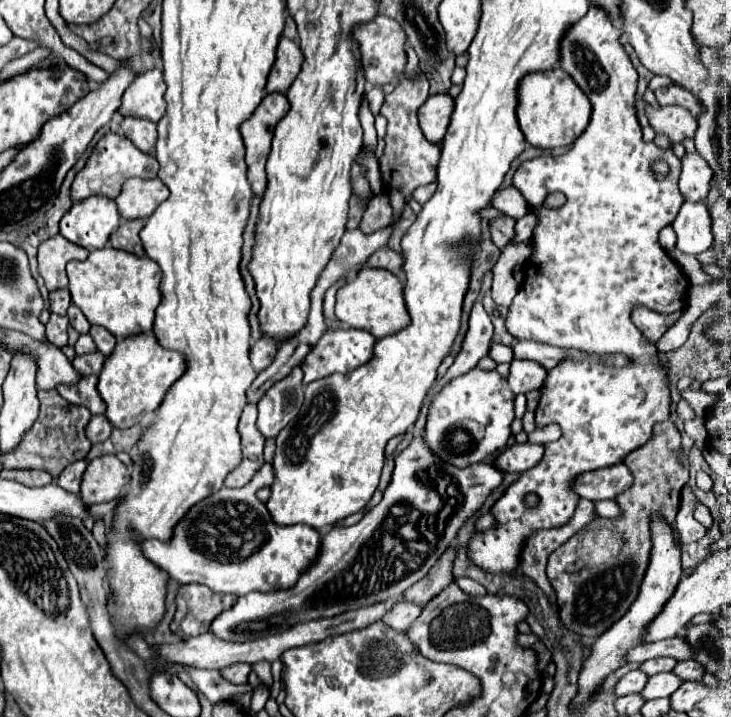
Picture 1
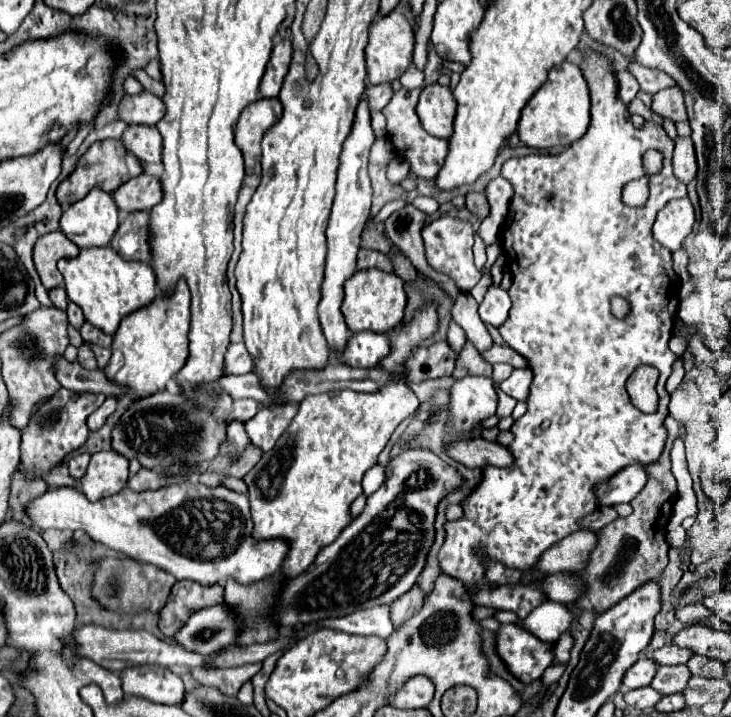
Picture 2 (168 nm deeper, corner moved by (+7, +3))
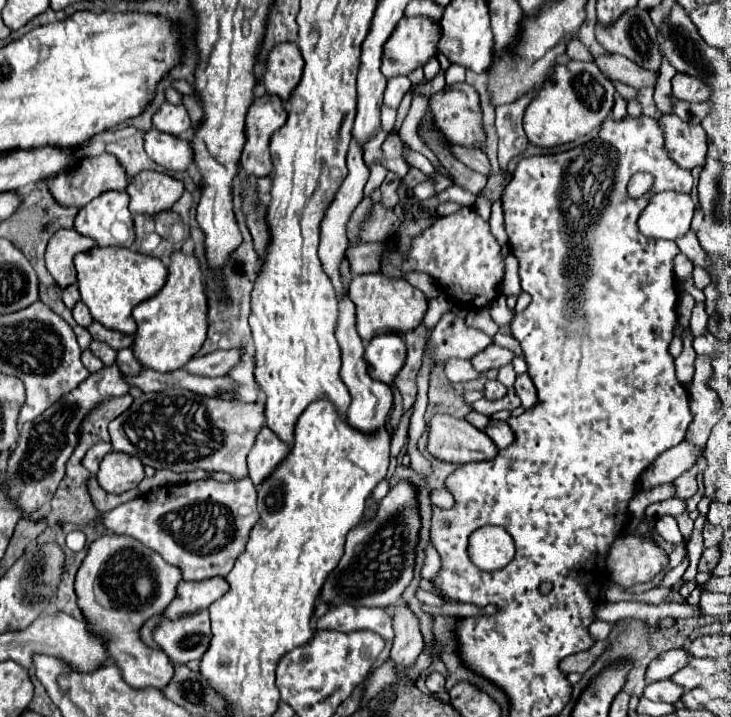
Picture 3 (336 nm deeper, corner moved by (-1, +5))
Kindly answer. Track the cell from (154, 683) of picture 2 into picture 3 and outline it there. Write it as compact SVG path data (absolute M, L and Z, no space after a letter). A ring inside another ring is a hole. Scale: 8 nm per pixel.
M101 536L91 542L87 556L77 572L75 592L89 628L109 640L109 658L121 668L123 680L137 690L165 688L175 674L169 656L153 650L139 640L139 628L155 614L163 614L175 598L175 588L181 582L181 570L167 564L157 552L145 548L129 536Z

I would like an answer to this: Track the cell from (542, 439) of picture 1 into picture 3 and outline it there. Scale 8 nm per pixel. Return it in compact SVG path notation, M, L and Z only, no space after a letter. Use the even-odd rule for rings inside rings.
M493 420L493 422L487 426L485 434L487 434L489 438L493 438L495 444L497 444L501 450L509 448L509 446L515 442L515 434L513 434L513 430L511 430L511 426L509 426L507 422L497 422L497 420Z

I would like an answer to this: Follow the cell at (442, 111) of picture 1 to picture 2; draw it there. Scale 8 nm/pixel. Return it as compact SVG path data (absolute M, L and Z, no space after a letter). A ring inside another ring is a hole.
M429 84L421 90L417 116L423 128L437 138L449 138L453 134L453 120L457 112L457 100L451 88L441 84Z

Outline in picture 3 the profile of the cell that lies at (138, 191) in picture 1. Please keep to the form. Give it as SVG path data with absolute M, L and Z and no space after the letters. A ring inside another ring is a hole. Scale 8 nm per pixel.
M141 172L127 186L131 198L129 210L133 214L157 214L169 210L183 194L183 182L165 172Z

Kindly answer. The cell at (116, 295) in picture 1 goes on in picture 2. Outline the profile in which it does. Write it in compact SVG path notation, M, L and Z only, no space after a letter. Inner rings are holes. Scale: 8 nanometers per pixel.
M111 246L81 250L75 258L63 258L59 272L65 278L65 290L71 302L81 306L85 320L105 334L115 334L121 318L147 306L157 296L155 272L149 264L121 258Z

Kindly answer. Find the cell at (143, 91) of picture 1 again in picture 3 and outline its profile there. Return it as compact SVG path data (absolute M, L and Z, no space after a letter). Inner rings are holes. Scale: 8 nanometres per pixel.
M161 104L161 108L153 114L153 126L159 132L169 132L169 134L185 134L185 130L191 130L191 120L185 110L185 106L175 106L175 104Z

